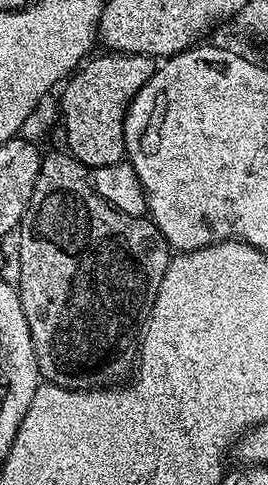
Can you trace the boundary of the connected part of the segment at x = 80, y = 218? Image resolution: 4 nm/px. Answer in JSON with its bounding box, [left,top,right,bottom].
[17,150,172,390]

